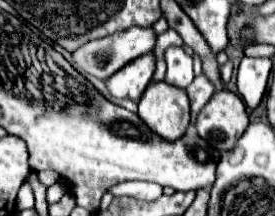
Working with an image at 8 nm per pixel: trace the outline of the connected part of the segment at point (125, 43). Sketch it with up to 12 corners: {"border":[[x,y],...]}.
{"border":[[129,28],[73,52],[79,74],[107,80],[151,52],[153,28]]}

